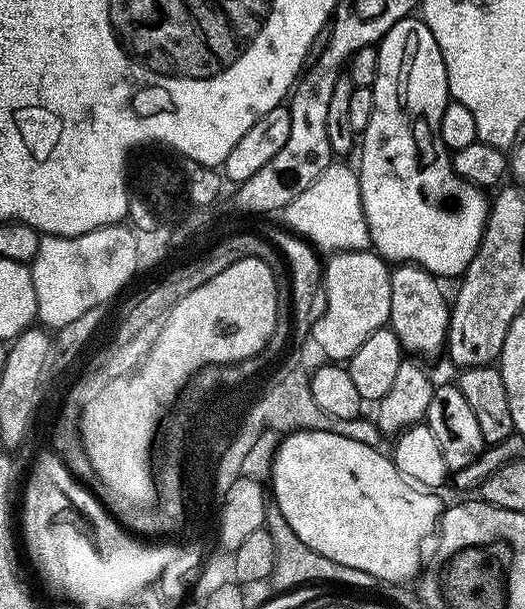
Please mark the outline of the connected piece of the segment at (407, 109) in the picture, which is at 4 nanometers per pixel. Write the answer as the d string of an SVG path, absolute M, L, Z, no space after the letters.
M409 18L399 20L380 39L376 53L378 74L371 86L374 114L370 114L370 126L366 126L358 144L360 193L372 248L389 262L419 264L437 278L459 278L482 242L490 200L485 189L466 182L452 169L452 157L440 137L442 110L450 103L448 75L440 47L423 19Z

